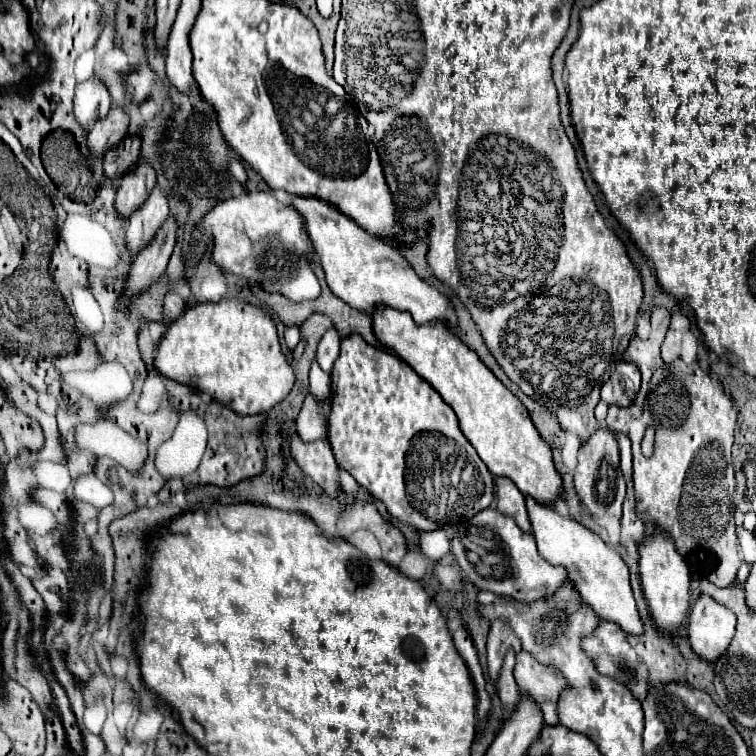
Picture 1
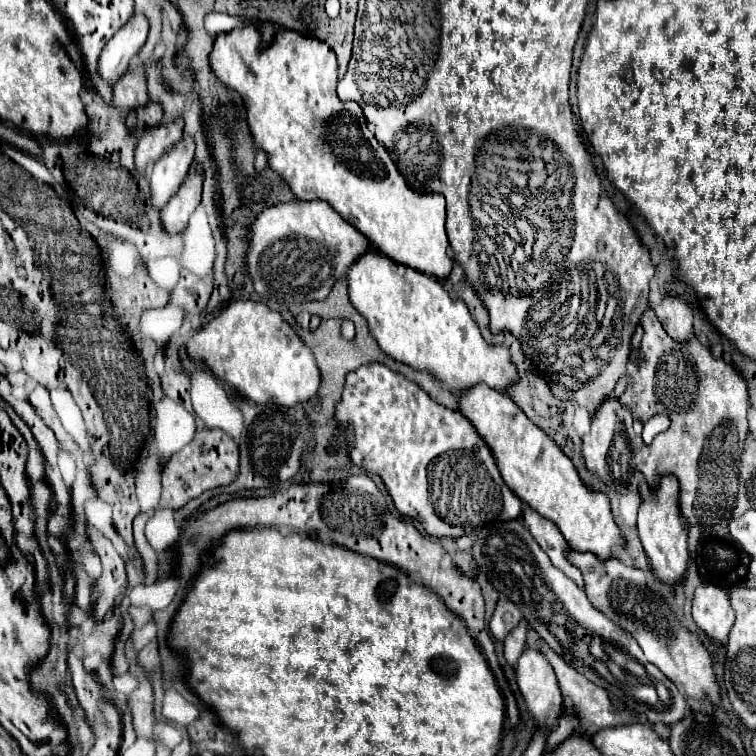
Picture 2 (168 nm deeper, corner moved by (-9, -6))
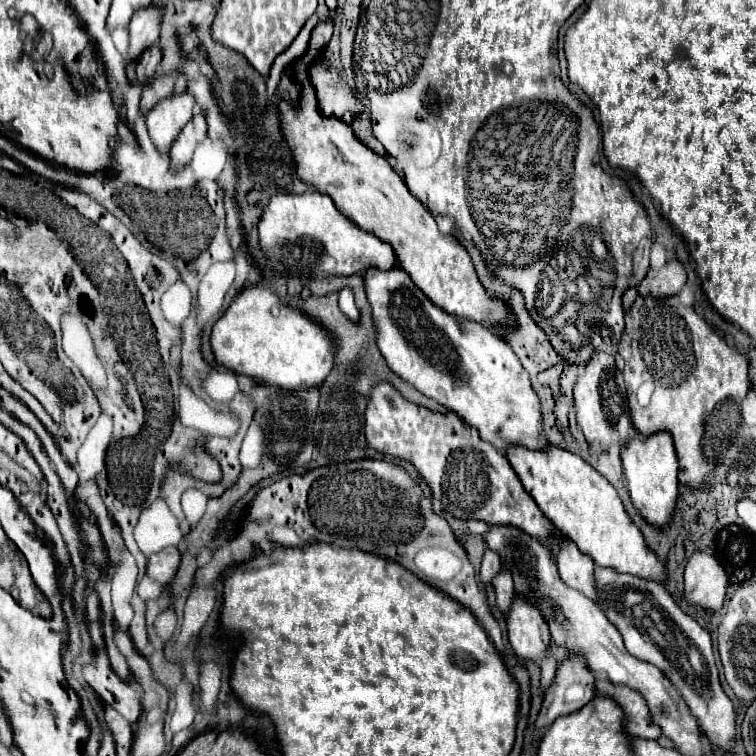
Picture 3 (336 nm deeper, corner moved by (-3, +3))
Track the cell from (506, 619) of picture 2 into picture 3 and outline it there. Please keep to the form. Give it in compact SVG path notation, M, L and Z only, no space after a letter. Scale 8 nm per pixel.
M485 550L483 556L483 564L481 564L481 574L479 578L485 582L485 586L491 586L493 578L501 572L501 560L497 558L497 554L493 554L491 550Z

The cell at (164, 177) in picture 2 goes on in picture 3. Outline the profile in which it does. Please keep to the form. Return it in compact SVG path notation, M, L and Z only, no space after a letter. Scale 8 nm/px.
M187 92L181 96L171 96L159 102L147 116L147 130L161 154L169 154L173 142L177 140L183 126L193 118L193 96Z

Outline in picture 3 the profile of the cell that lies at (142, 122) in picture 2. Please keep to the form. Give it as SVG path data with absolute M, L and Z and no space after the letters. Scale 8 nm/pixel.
M151 46L145 54L141 54L141 58L133 60L127 66L127 78L131 84L143 84L151 82L151 78L157 74L161 62L161 50L159 46Z

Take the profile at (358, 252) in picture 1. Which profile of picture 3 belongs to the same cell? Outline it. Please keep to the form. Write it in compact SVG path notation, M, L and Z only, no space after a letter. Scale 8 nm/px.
M367 268L363 272L365 294L373 310L373 324L377 332L377 346L387 360L389 368L413 384L421 394L447 406L447 410L457 412L465 422L479 428L481 436L491 442L497 450L505 452L507 444L523 444L529 448L541 448L541 406L539 398L531 388L529 374L521 366L519 358L513 354L511 346L497 336L489 326L475 320L459 322L457 316L435 306L411 280L411 276L401 268L377 270Z

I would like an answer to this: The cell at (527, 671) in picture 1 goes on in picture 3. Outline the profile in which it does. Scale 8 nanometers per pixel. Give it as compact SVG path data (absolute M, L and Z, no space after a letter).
M595 680L595 694L615 700L623 708L623 730L641 738L659 738L661 728L653 724L647 702L629 686L615 686L605 680Z

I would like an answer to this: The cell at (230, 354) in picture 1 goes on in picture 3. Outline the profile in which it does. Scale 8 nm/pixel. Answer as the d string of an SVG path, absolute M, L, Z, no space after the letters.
M261 286L239 292L215 322L209 342L217 364L275 388L301 390L319 386L333 366L333 334L291 306L281 304L275 292Z

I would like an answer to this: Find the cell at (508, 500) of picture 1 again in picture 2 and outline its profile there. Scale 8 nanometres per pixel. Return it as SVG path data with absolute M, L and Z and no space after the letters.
M531 507L523 509L523 523L529 527L531 535L537 539L537 543L543 547L543 551L547 551L551 563L561 569L569 579L573 579L581 589L583 589L583 575L581 571L567 559L567 551L571 549L569 543L563 539L561 531L555 527L555 523L551 523L549 519L541 517L537 511L533 511Z

